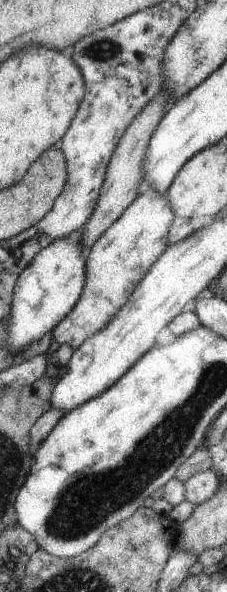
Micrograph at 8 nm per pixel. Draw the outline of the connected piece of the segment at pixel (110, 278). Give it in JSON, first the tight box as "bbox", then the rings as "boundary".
{"bbox":[51,186,175,350],"boundary":[[[151,186],[144,187],[123,215],[86,252],[81,297],[71,312],[55,326],[51,332],[51,342],[55,341],[60,346],[68,345],[75,350],[89,336],[103,330],[167,249],[167,232],[175,220],[167,193],[157,194]]]}

